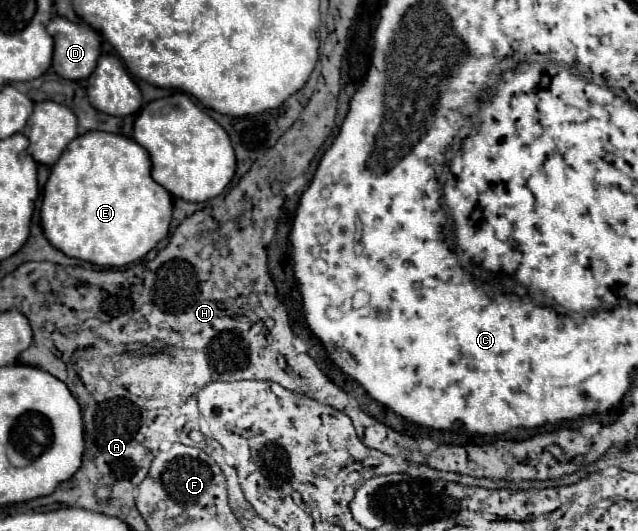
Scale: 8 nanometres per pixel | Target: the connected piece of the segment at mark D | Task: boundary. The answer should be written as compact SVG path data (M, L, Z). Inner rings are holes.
M63 16L51 18L47 32L55 40L53 68L61 78L89 78L101 50L101 36L89 24L75 24Z

